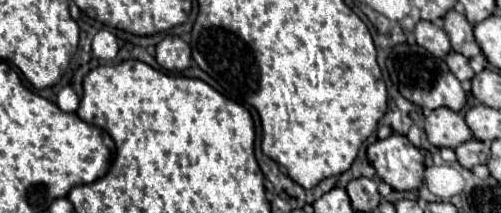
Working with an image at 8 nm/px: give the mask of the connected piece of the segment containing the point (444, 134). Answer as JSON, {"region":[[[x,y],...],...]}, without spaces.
{"region":[[[439,107],[425,117],[425,133],[431,145],[455,149],[461,143],[473,137],[461,113],[455,113],[447,107]]]}

